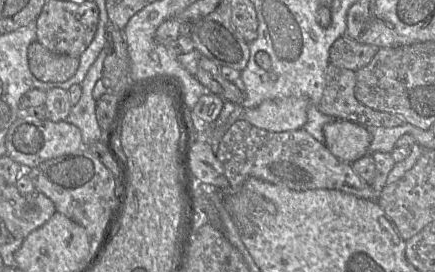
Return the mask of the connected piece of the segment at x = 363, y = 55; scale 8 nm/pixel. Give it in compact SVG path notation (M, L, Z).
M345 34L332 44L329 62L339 68L356 72L370 63L378 49L375 46L357 42Z

